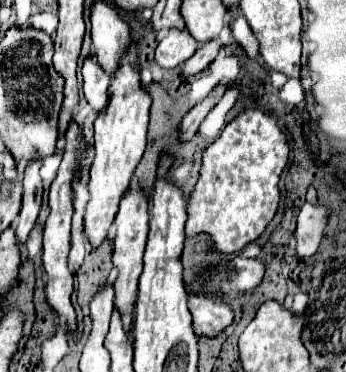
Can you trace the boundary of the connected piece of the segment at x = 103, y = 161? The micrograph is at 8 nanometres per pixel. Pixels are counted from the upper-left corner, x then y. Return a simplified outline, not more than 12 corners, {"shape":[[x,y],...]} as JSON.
{"shape":[[127,56],[95,120],[85,234],[99,248],[147,144]]}

